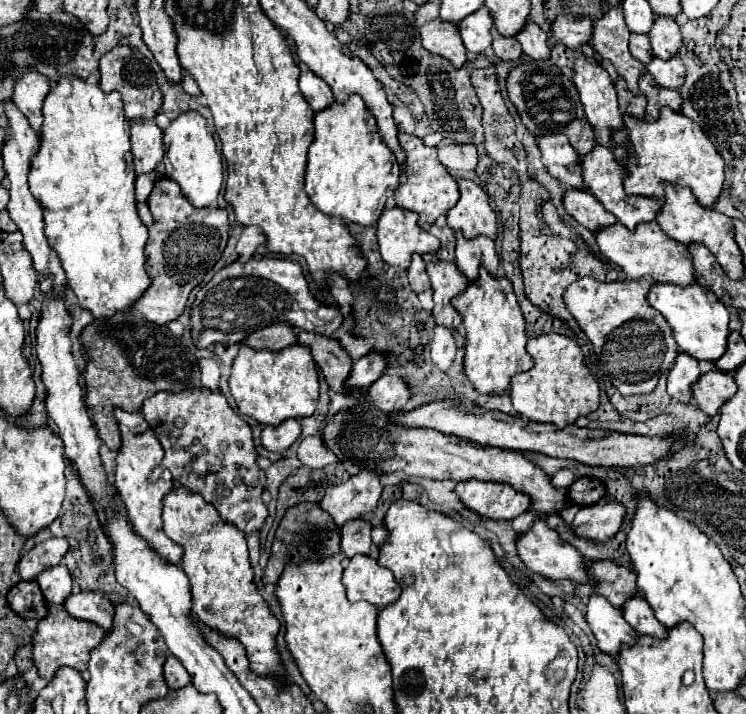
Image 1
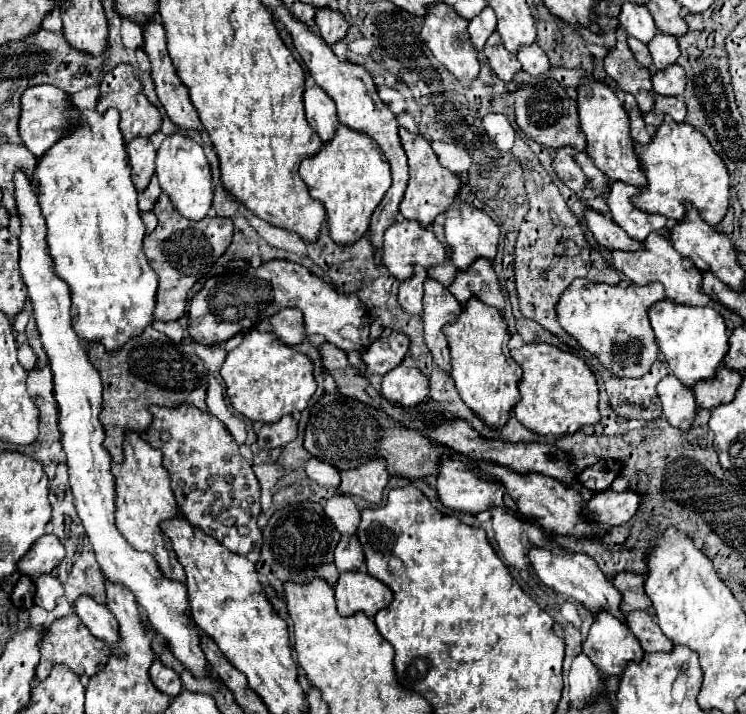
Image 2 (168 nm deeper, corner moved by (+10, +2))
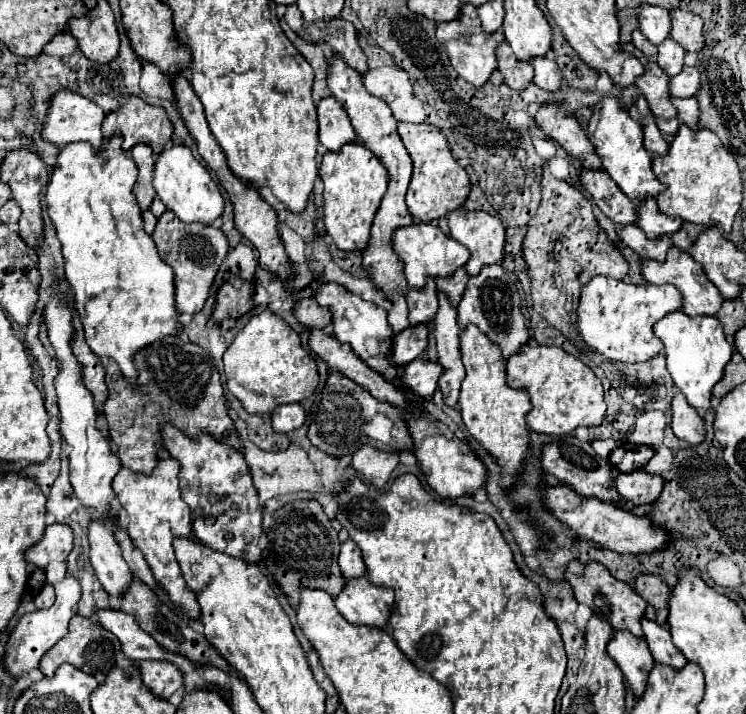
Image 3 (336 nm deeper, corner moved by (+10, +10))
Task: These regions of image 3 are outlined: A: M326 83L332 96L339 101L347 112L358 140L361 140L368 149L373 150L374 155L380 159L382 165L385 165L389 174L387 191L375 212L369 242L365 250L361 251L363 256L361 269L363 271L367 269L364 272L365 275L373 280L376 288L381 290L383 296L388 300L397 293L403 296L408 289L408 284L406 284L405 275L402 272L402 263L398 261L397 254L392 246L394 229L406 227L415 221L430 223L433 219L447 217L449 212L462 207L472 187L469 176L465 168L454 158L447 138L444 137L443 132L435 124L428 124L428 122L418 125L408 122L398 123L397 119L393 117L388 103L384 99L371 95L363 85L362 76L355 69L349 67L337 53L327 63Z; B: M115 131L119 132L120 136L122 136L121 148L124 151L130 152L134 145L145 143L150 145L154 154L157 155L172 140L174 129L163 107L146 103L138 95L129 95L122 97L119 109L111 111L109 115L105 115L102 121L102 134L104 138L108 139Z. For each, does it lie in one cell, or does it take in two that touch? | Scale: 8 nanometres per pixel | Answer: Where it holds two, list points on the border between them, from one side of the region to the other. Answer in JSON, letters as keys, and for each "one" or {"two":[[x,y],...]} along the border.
{"A":{"two":[[398,123],[398,136],[411,160],[411,175],[405,194],[405,204],[414,221]]},"B":"one"}

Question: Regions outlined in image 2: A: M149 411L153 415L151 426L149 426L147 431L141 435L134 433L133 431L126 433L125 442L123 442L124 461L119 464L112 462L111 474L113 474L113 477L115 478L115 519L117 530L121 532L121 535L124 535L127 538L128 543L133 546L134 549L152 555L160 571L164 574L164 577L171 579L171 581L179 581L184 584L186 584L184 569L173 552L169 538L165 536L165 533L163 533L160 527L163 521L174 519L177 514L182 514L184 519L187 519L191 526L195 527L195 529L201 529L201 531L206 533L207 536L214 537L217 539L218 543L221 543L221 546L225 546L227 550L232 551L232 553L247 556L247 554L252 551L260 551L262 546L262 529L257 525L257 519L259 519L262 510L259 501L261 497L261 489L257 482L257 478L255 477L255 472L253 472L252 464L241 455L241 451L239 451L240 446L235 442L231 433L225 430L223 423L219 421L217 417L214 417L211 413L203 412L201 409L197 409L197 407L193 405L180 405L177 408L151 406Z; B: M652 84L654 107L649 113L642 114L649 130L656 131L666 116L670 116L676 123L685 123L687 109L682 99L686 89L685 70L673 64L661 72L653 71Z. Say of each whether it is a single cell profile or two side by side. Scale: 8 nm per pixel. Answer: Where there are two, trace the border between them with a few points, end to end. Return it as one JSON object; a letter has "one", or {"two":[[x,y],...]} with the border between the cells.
{"A":{"two":[[141,435],[144,440],[162,453],[162,464],[168,474],[169,486],[180,513]]},"B":{"two":[[654,94],[668,95],[681,96]]}}

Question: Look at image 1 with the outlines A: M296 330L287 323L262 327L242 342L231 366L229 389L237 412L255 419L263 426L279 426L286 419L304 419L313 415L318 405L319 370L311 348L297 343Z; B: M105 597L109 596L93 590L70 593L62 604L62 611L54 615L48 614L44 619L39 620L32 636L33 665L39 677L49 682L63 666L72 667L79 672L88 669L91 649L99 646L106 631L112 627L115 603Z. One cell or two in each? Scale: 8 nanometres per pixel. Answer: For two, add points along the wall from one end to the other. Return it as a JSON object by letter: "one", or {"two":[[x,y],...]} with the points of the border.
{"A":{"two":[[296,343],[294,342],[276,351],[264,348],[257,350],[242,344]]},"B":{"two":[[63,610],[76,618],[97,623],[105,632]]}}

